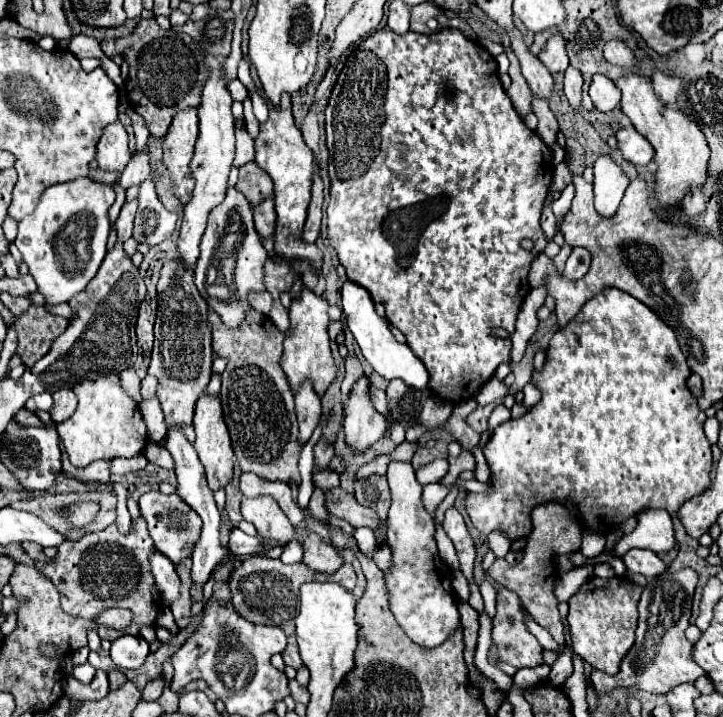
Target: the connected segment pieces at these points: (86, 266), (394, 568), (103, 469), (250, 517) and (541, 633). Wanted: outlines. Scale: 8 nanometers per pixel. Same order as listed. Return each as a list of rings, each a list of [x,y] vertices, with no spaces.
[[[79,177],[45,189],[35,211],[19,223],[15,245],[39,285],[39,291],[47,297],[47,305],[67,303],[73,295],[85,289],[99,271],[111,233],[109,207],[113,201],[115,191],[111,185]]]
[[[389,463],[387,481],[391,489],[391,507],[387,515],[387,545],[391,549],[391,565],[385,571],[389,607],[409,639],[423,647],[437,647],[461,625],[457,611],[459,601],[451,587],[453,575],[443,571],[445,565],[441,563],[437,551],[435,523],[421,503],[421,483],[415,479],[411,463]]]
[[[61,443],[61,463],[63,463],[63,471],[67,471],[69,475],[73,475],[75,479],[81,479],[81,481],[99,481],[99,483],[107,483],[109,481],[109,461],[107,459],[101,459],[101,461],[95,461],[93,465],[81,469],[81,467],[73,467],[67,453],[65,453],[65,447]]]
[[[245,497],[241,503],[243,519],[255,525],[257,533],[265,541],[275,541],[279,545],[287,545],[295,537],[295,527],[289,523],[285,513],[279,509],[273,497]]]
[[[529,617],[525,618],[525,624],[530,633],[532,633],[537,638],[543,649],[557,651],[559,649],[559,645],[555,642],[553,637],[551,637],[550,633],[546,629],[543,629],[543,627],[535,623],[535,621],[528,618]]]

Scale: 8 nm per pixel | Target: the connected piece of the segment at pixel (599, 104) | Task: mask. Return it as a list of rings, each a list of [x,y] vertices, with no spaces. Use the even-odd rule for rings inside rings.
[[[597,75],[593,77],[591,81],[591,87],[589,87],[589,95],[593,99],[593,105],[599,109],[599,111],[613,111],[619,101],[621,101],[621,93],[619,89],[613,85],[611,79],[607,79],[605,75]]]

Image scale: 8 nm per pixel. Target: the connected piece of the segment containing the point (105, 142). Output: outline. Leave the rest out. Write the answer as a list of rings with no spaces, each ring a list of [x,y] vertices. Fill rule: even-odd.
[[[116,121],[104,129],[103,137],[97,143],[99,169],[121,175],[129,159],[131,151],[127,145],[127,131],[120,121]]]

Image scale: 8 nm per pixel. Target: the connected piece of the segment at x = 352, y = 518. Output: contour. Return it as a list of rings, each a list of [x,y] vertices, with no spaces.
[[[341,487],[325,489],[323,493],[325,493],[325,507],[331,515],[349,521],[353,527],[365,525],[369,529],[377,529],[377,525],[379,525],[377,513],[373,509],[359,505],[351,493],[343,491]]]

